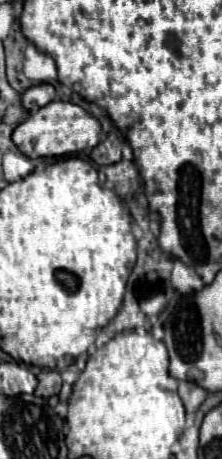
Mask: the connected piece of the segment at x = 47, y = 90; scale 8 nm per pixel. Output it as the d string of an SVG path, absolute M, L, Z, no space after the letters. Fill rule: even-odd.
M42 83L42 85L34 85L30 87L24 95L22 95L22 107L28 109L30 113L38 111L40 107L52 103L56 99L56 91L52 85L48 83Z

